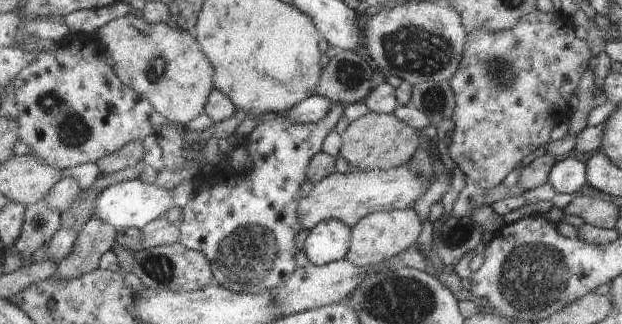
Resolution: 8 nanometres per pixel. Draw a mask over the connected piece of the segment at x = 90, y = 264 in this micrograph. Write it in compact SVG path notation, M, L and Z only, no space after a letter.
M91 218L80 231L72 254L58 265L53 277L58 282L70 282L97 271L101 258L117 245L117 233L110 225Z

